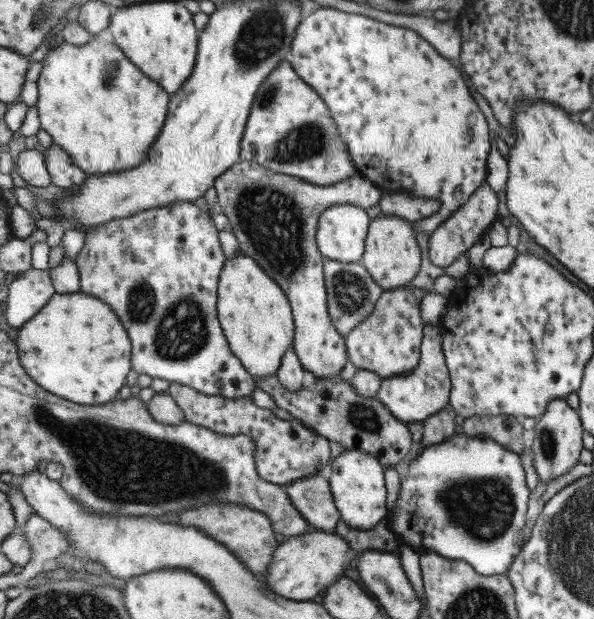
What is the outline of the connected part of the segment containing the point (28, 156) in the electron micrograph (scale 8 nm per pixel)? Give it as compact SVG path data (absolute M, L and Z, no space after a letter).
M25 149L19 154L16 172L33 186L45 188L54 184L45 153L36 149Z

